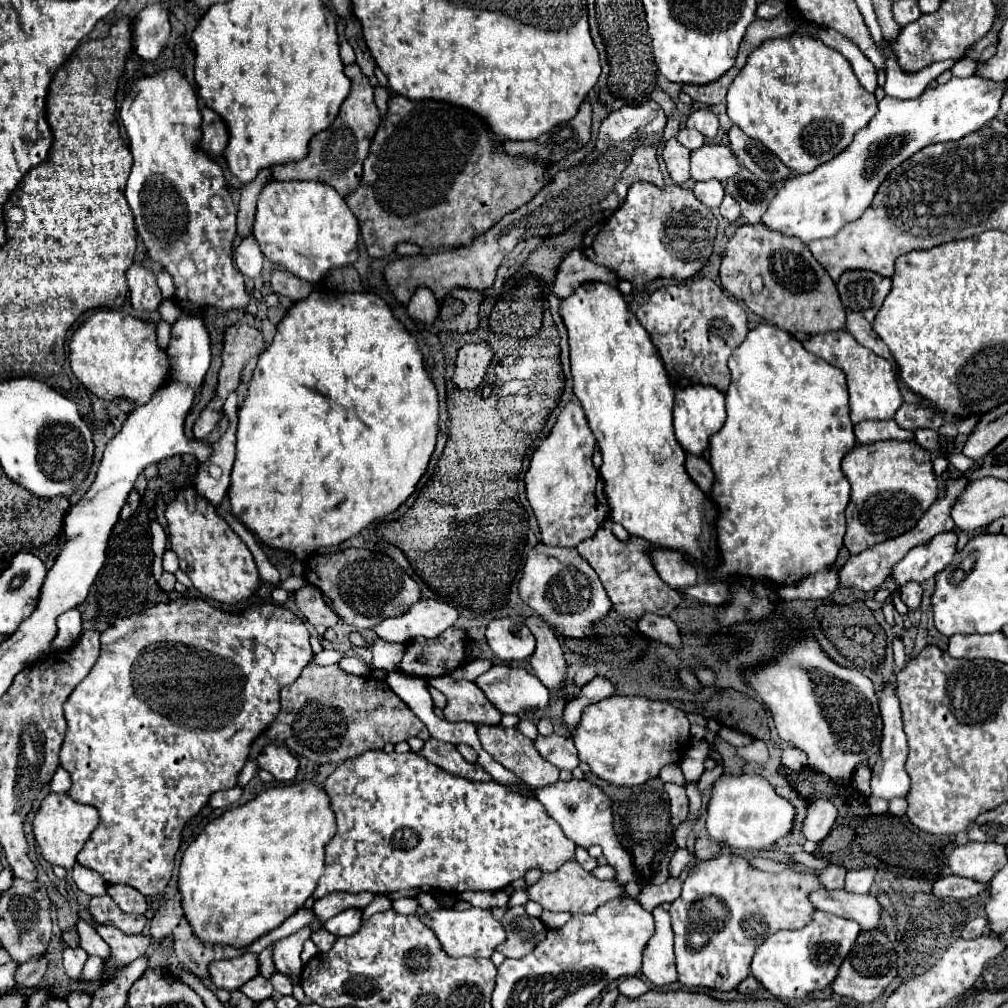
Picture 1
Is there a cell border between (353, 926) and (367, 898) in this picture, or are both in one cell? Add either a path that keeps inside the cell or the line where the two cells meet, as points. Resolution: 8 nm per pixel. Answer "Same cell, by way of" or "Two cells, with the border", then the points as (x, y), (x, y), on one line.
Two cells, with the border (325, 924), (328, 919), (334, 918), (338, 913), (342, 913), (342, 911), (347, 911), (351, 908), (361, 908), (363, 910)

